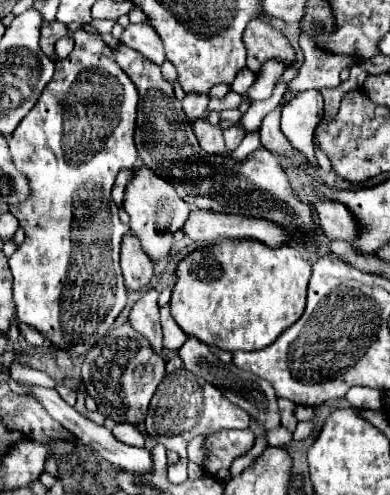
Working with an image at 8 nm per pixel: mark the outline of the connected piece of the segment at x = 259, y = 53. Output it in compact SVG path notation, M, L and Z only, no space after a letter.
M252 20L246 26L244 44L248 50L248 68L254 74L258 74L268 60L284 62L286 66L296 64L296 50L290 46L288 38L262 20Z

